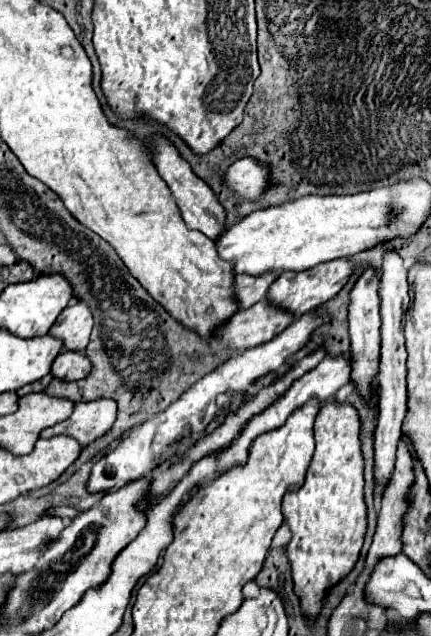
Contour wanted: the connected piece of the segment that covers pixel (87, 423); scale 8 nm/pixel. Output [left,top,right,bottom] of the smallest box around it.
[42,398,116,446]

